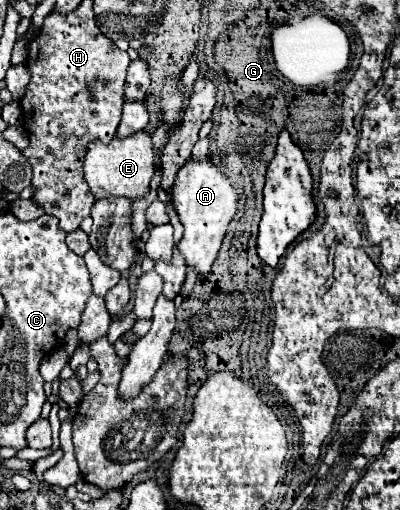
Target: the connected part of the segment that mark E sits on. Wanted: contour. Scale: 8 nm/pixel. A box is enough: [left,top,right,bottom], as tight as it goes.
[84,132,154,200]

